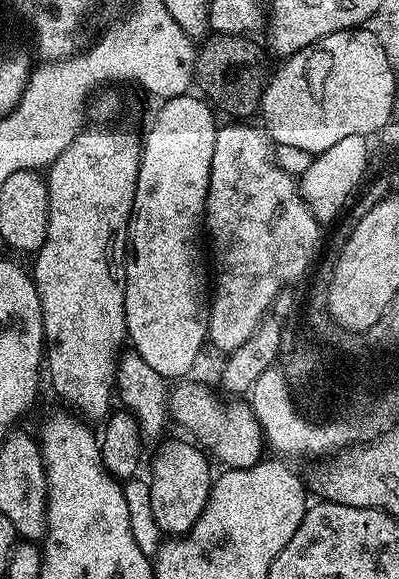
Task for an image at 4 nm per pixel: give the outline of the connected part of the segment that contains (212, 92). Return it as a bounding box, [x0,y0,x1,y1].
[193,34,267,120]

